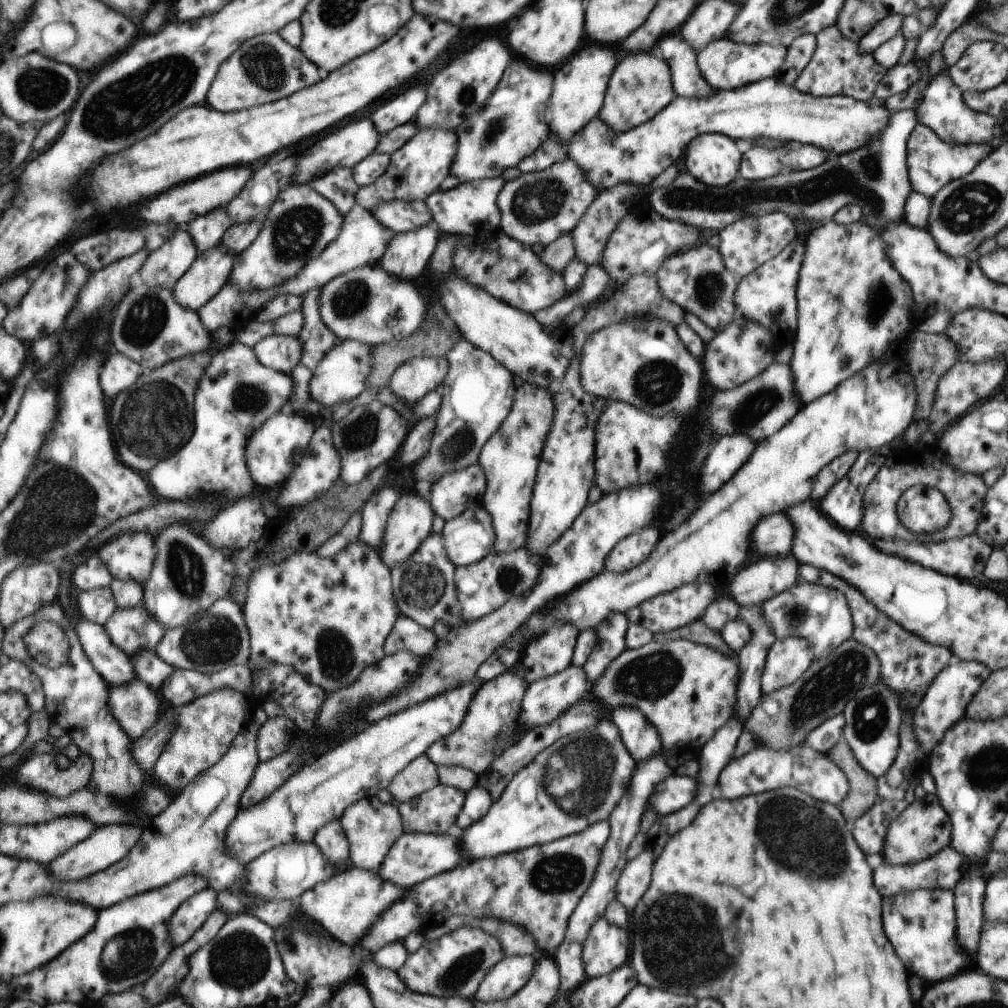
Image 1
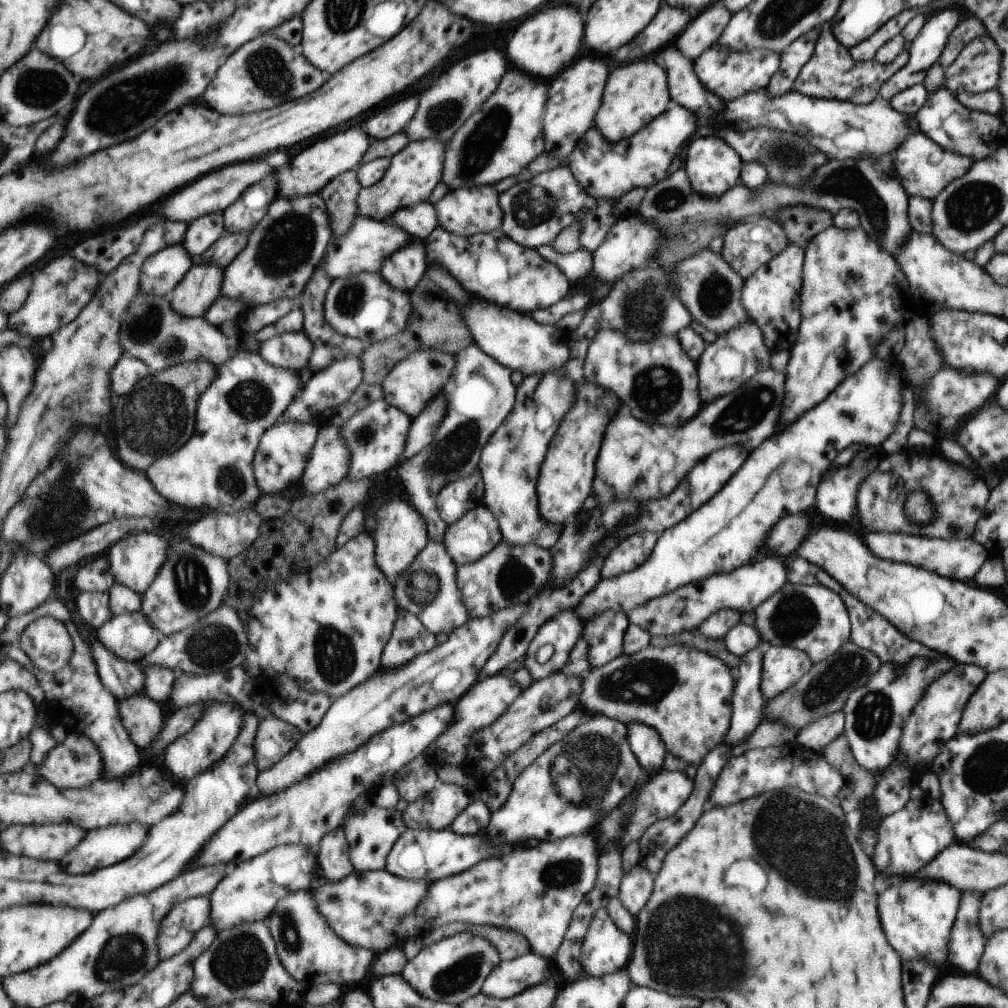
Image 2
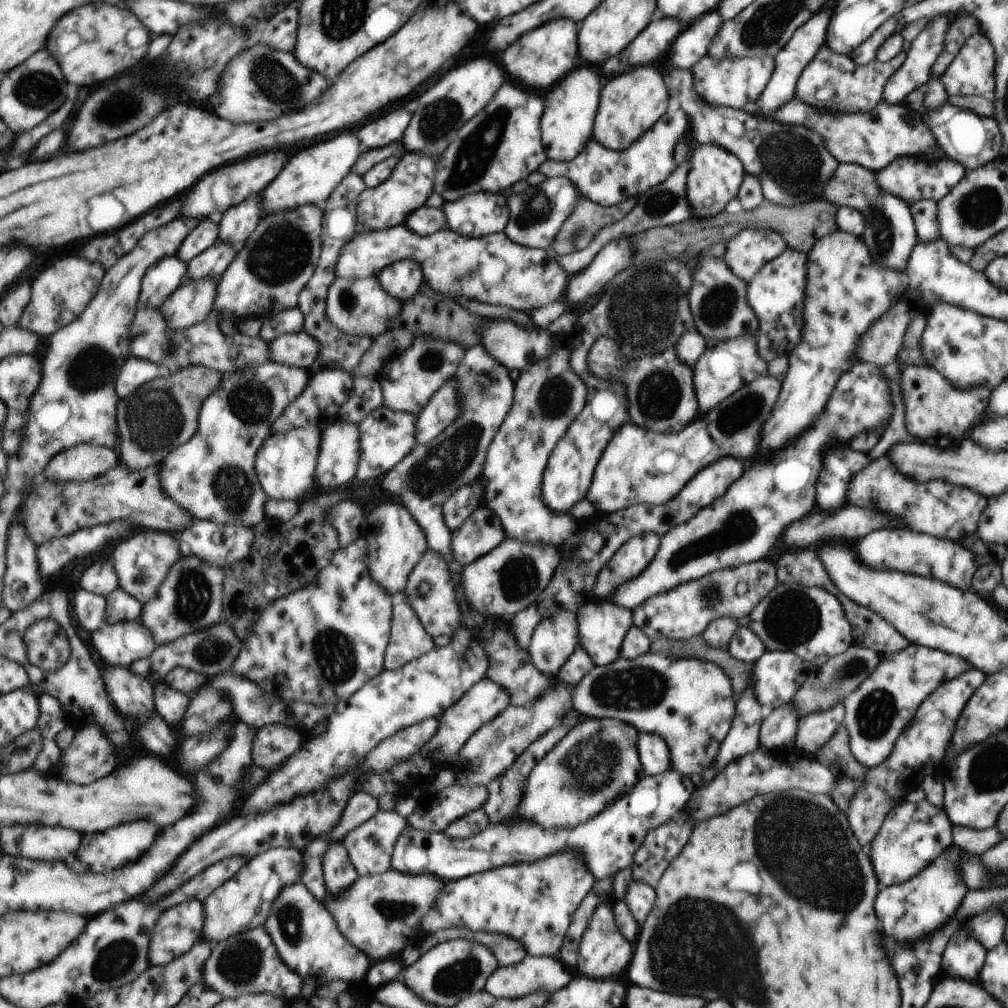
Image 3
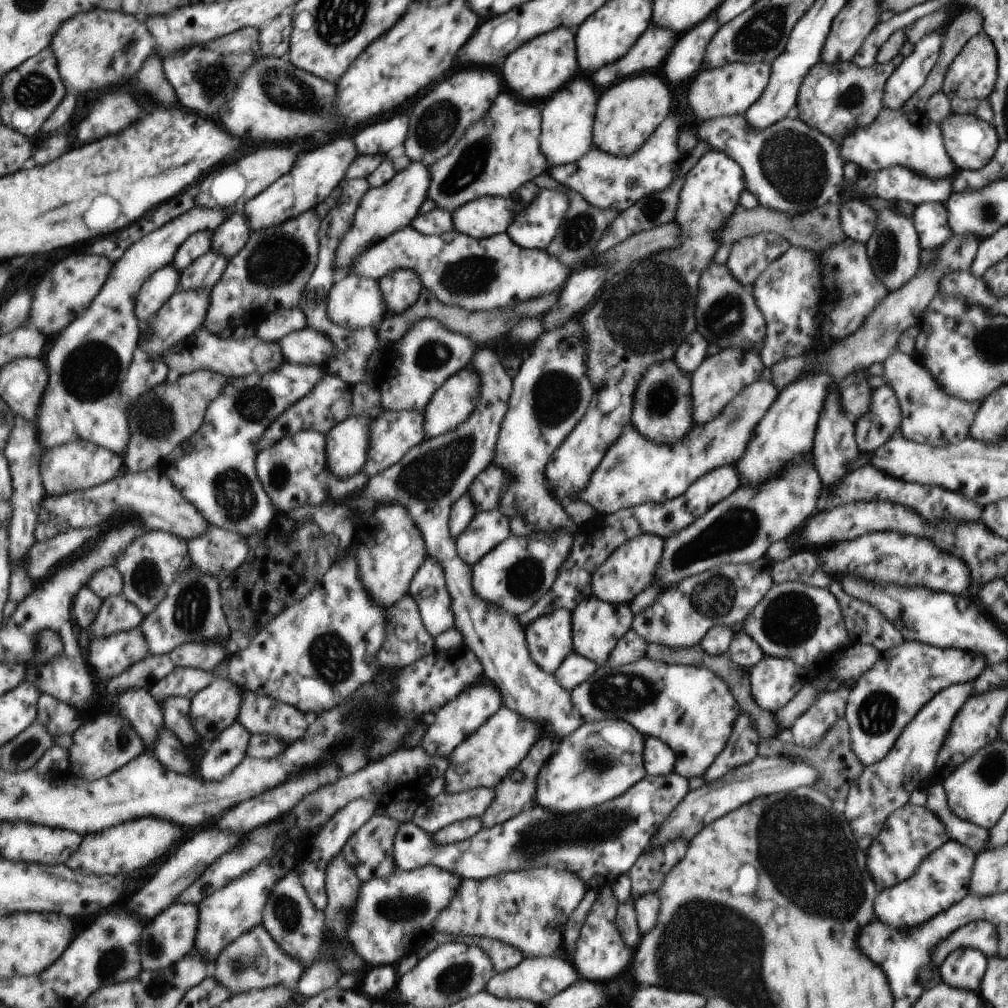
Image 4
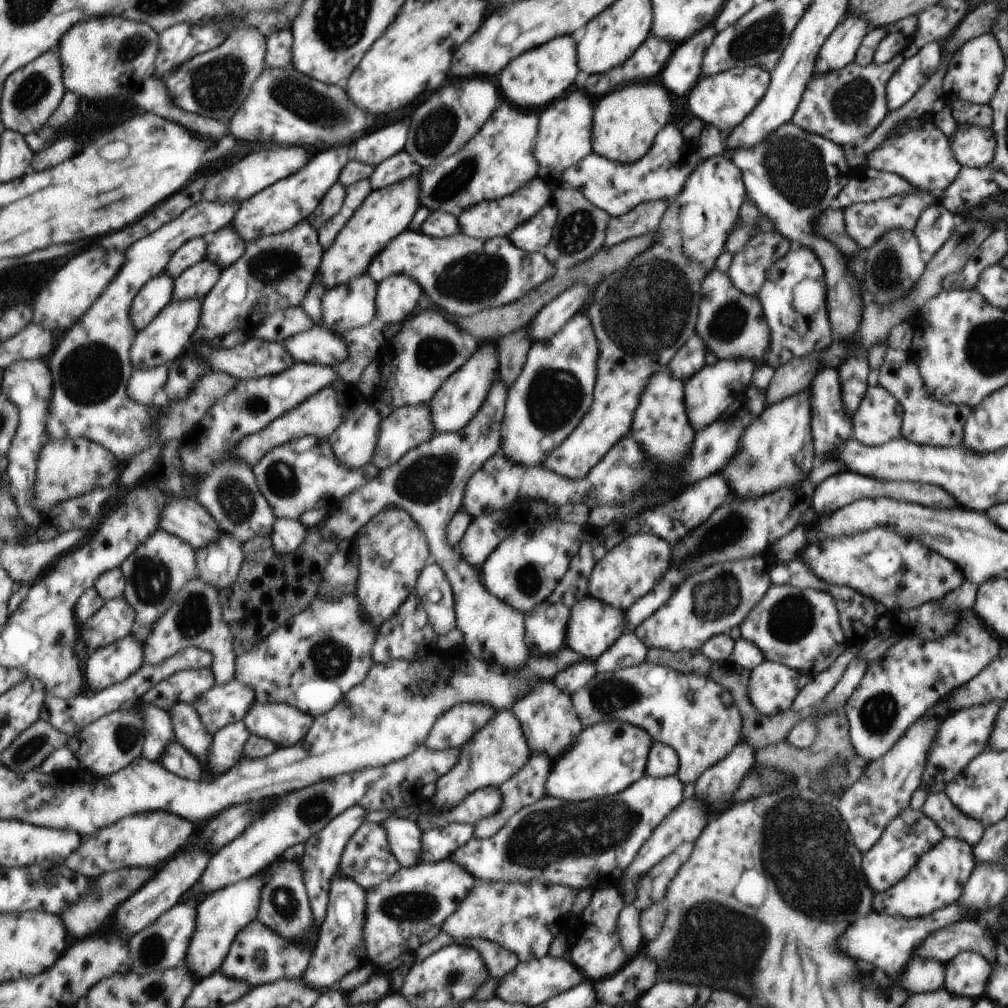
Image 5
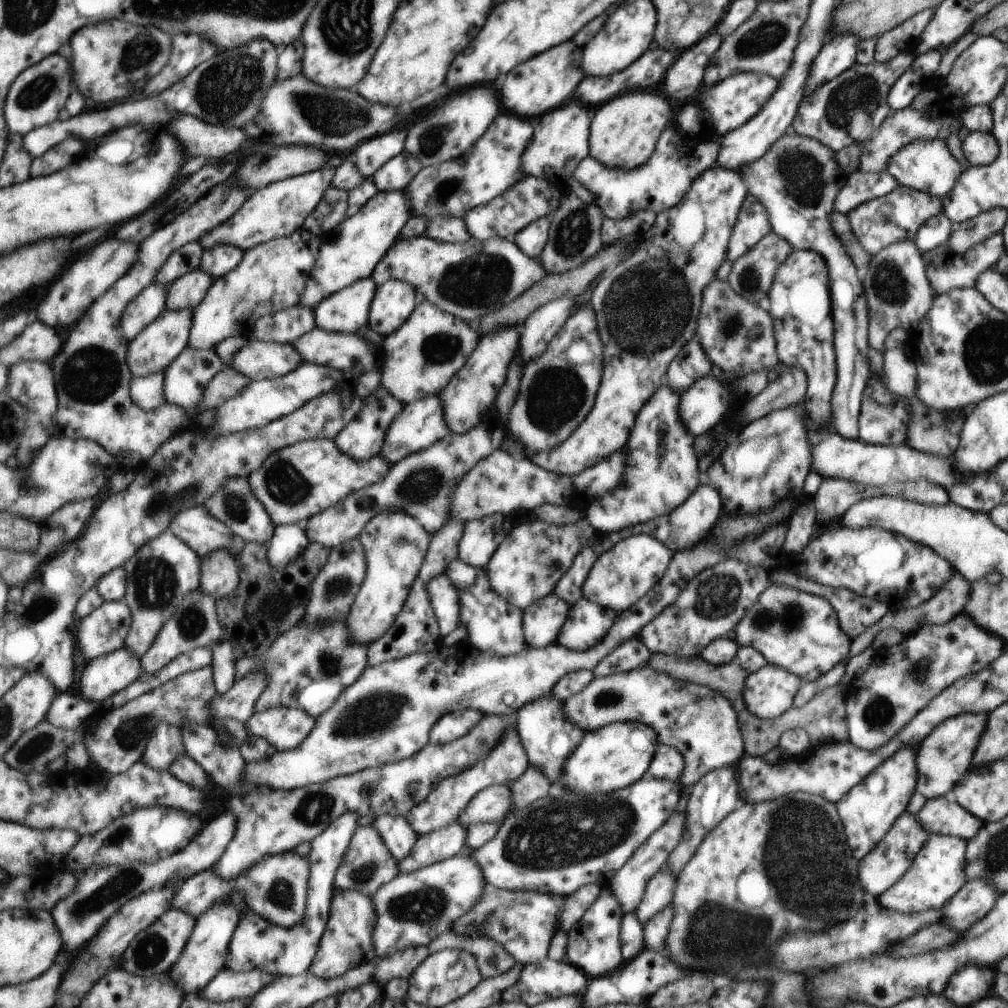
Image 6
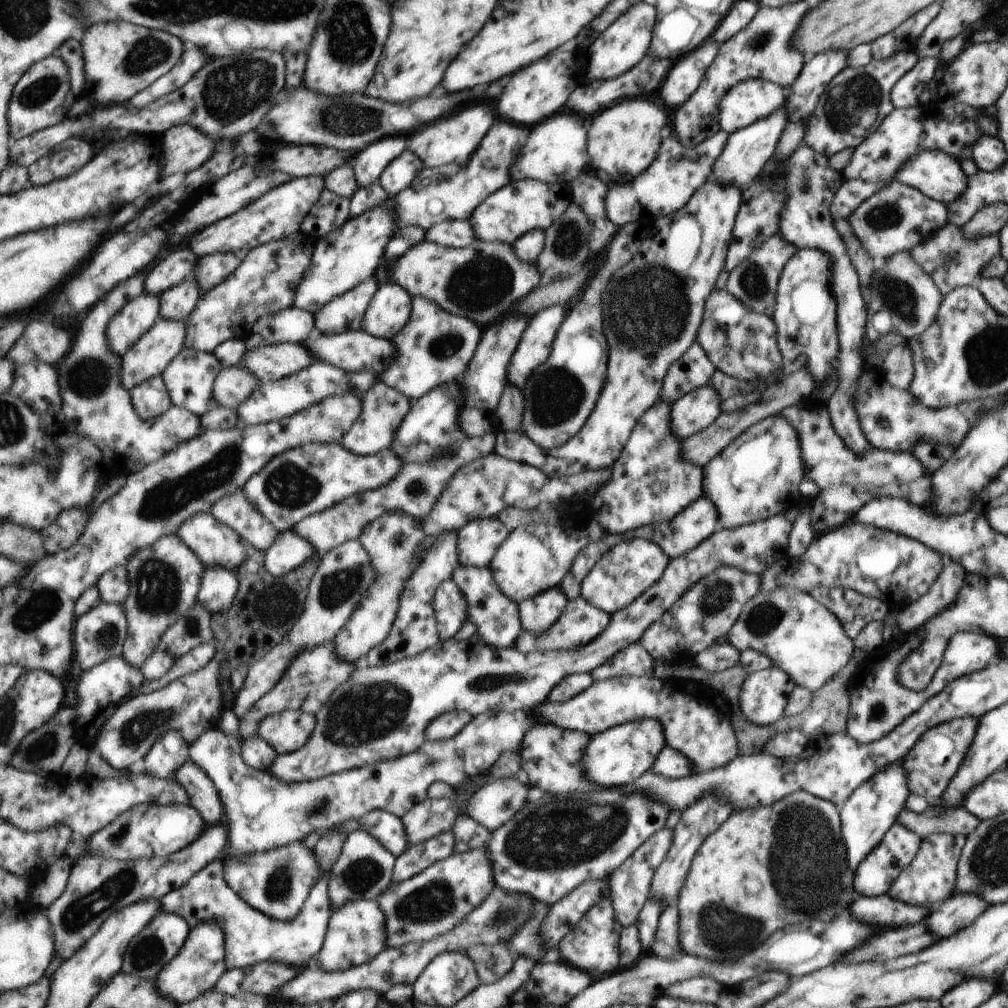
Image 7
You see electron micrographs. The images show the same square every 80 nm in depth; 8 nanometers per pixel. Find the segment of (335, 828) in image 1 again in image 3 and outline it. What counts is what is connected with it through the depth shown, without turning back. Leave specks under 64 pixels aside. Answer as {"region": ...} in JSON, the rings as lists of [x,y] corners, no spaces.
{"region":[[[333,842],[323,856],[324,878],[328,892],[344,894],[359,877],[344,842]]]}

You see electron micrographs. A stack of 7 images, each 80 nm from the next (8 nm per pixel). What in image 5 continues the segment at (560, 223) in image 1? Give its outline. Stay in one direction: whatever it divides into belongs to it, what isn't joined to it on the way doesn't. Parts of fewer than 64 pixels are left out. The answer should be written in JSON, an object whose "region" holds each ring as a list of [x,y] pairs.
{"region":[[[553,202],[545,205],[536,216],[517,225],[508,238],[526,253],[542,253],[552,238],[557,218],[557,206]]]}

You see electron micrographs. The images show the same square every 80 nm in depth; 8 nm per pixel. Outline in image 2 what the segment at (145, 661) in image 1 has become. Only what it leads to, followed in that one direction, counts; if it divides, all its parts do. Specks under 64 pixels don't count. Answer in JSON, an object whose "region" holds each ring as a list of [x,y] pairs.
{"region":[[[149,664],[143,670],[146,674],[146,694],[158,702],[167,713],[173,710],[171,702],[177,675],[175,671]]]}

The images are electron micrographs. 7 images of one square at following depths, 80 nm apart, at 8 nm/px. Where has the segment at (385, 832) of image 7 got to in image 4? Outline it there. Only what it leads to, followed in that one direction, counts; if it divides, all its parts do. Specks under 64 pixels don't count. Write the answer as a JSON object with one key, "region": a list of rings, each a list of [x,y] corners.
{"region":[[[669,772],[666,776],[646,775],[633,785],[620,797],[613,798],[603,805],[593,806],[589,810],[581,810],[578,814],[551,814],[545,808],[529,805],[523,808],[517,816],[509,818],[503,824],[493,828],[480,829],[474,836],[462,842],[452,844],[433,844],[433,836],[427,834],[411,822],[399,823],[397,832],[393,836],[392,858],[396,869],[411,871],[425,866],[437,866],[449,874],[455,874],[459,880],[481,880],[501,874],[501,872],[519,872],[541,868],[541,866],[553,866],[557,870],[565,870],[569,874],[575,874],[581,878],[589,890],[610,887],[617,877],[626,874],[635,865],[637,858],[646,848],[650,839],[656,835],[661,822],[676,809],[676,806],[687,792],[688,780],[680,775]]]}

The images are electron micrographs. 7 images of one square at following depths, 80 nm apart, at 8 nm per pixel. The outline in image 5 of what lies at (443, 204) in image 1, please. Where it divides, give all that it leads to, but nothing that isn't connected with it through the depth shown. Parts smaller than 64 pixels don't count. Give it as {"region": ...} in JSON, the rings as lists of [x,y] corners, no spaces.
{"region":[[[535,176],[531,181],[527,181],[519,189],[507,196],[483,201],[468,207],[459,213],[456,219],[460,225],[460,232],[468,237],[481,239],[482,241],[493,237],[507,237],[517,225],[536,216],[545,205],[549,205],[551,202],[552,188],[543,179]]]}

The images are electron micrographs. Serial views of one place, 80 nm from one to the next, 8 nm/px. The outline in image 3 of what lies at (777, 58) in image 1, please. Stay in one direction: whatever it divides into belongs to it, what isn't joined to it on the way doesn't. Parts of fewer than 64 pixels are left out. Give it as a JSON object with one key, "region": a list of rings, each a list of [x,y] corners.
{"region":[[[705,54],[691,66],[690,72],[693,76],[695,94],[699,94],[705,104],[744,110],[749,105],[754,105],[757,98],[764,93],[775,66],[773,57],[734,58],[726,56],[723,59],[717,59],[713,58],[712,55]]]}

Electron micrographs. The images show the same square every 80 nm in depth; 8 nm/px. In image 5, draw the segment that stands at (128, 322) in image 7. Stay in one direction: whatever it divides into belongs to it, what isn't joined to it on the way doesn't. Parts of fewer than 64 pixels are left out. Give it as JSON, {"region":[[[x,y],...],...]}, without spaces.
{"region":[[[165,270],[141,289],[131,308],[132,321],[139,331],[151,325],[160,312],[169,306],[175,286],[176,279]]]}

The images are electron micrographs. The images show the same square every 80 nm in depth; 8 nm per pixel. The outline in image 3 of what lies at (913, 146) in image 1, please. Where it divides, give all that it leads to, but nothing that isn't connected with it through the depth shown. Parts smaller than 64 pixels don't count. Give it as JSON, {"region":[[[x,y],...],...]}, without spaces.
{"region":[[[942,153],[935,160],[925,158],[923,162],[919,162],[919,158],[917,160],[913,160],[913,158],[917,158],[917,156],[911,154],[911,156],[897,158],[889,162],[889,165],[885,166],[884,169],[881,169],[876,178],[877,185],[881,186],[881,190],[887,190],[889,194],[899,195],[907,203],[918,202],[921,199],[930,199],[936,202],[944,198],[945,194],[948,194],[949,190],[956,186],[961,178],[964,178],[966,169],[959,162],[951,160]]]}

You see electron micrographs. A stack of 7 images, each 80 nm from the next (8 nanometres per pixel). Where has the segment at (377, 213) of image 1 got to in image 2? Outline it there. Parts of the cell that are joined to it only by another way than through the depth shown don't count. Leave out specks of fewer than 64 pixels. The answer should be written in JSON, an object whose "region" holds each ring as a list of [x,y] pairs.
{"region":[[[428,201],[396,211],[387,222],[397,225],[413,238],[427,237],[439,226],[435,206]]]}

